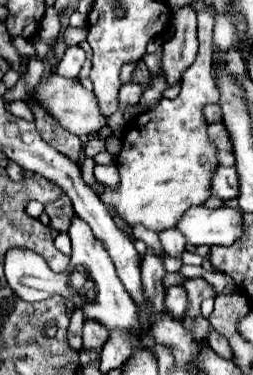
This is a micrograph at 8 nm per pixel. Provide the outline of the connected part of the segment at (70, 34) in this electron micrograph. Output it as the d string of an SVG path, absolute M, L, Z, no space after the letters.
M67 27L65 31L63 31L63 35L61 35L61 39L65 41L65 45L77 45L77 43L81 43L81 41L85 41L87 39L88 31L85 29L75 29L75 27Z

